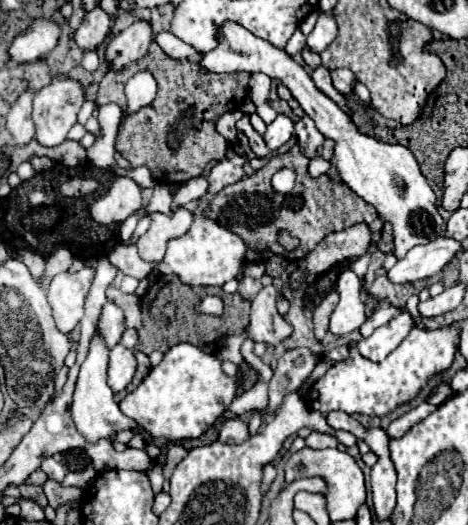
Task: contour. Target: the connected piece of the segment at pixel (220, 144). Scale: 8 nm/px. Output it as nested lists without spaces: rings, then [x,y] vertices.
[[[155,41],[149,45],[149,51],[147,55],[141,59],[141,61],[133,61],[133,65],[127,65],[125,69],[119,69],[119,71],[113,71],[109,69],[103,77],[103,81],[99,83],[99,91],[123,91],[123,85],[127,83],[127,79],[137,73],[137,71],[151,71],[157,79],[157,85],[159,85],[159,91],[157,91],[157,97],[151,105],[147,107],[141,107],[137,113],[129,115],[123,123],[123,129],[119,131],[119,137],[117,137],[117,143],[115,143],[115,149],[127,157],[131,161],[133,167],[141,167],[145,165],[153,179],[157,183],[173,183],[173,185],[183,185],[185,181],[193,179],[193,177],[199,177],[203,173],[203,169],[207,167],[209,161],[213,159],[223,159],[225,157],[225,151],[227,151],[227,141],[215,131],[215,123],[217,119],[227,113],[227,111],[235,111],[239,109],[243,103],[245,103],[245,97],[247,97],[247,91],[249,91],[249,79],[251,75],[249,73],[209,73],[205,71],[201,65],[197,63],[189,63],[189,61],[177,61],[177,59],[171,59]]]

